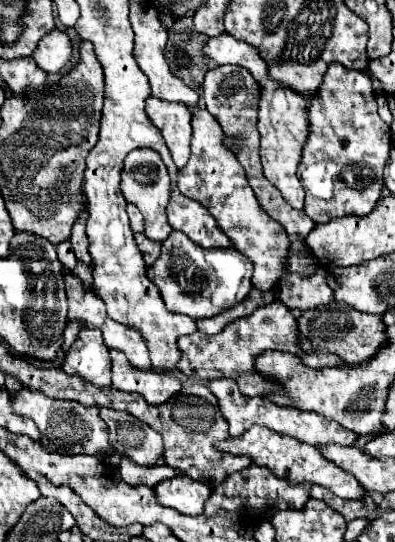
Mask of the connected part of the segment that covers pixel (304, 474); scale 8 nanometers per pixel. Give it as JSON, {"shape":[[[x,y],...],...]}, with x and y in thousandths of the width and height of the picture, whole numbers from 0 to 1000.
{"shape":[[[633,788],[633,795],[623,795],[618,803],[608,803],[597,810],[552,814],[542,825],[552,832],[582,836],[582,839],[628,839],[643,858],[684,862],[699,876],[714,876],[714,880],[734,884],[739,891],[785,887],[785,891],[815,895],[815,899],[835,902],[846,913],[866,917],[866,921],[916,921],[922,910],[927,910],[916,899],[906,899],[906,887],[886,873],[866,869],[861,862],[851,862],[846,854],[820,847],[810,839],[805,825],[785,825],[780,817],[754,817],[754,810],[704,803],[699,795],[684,795],[673,788]]]}

